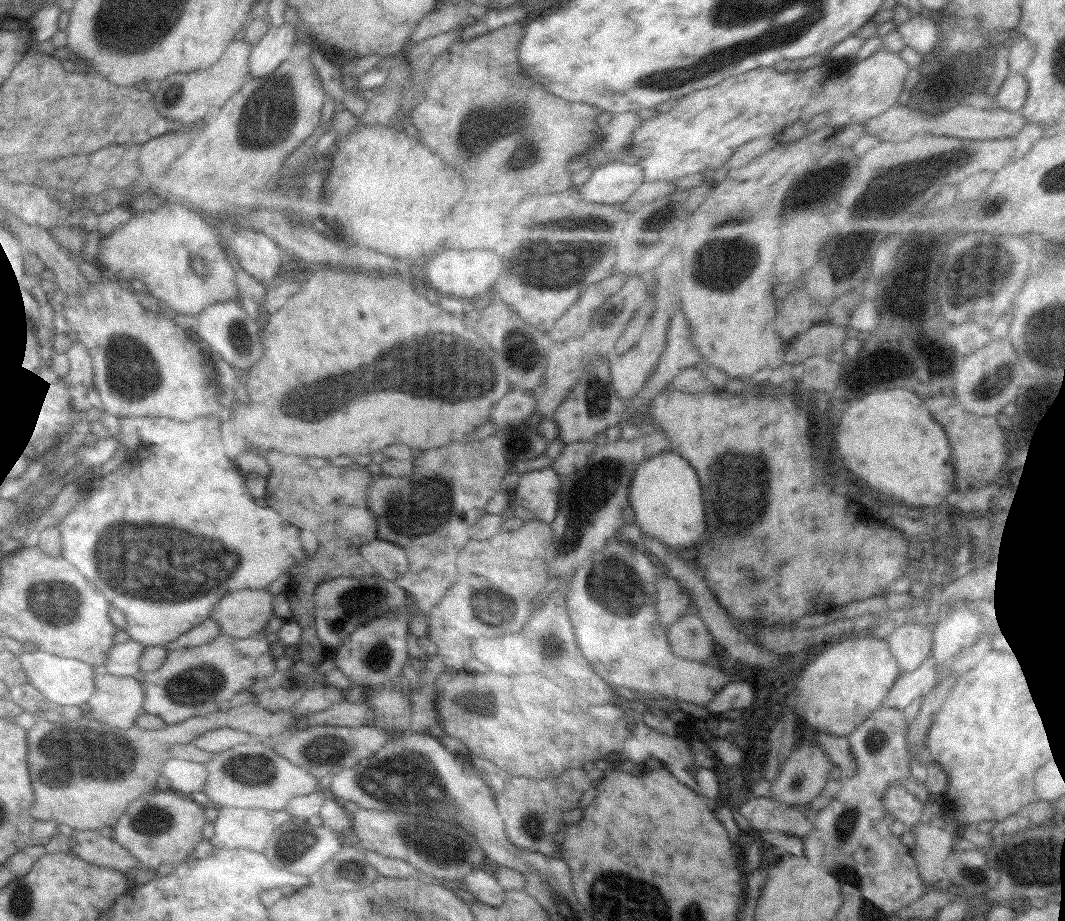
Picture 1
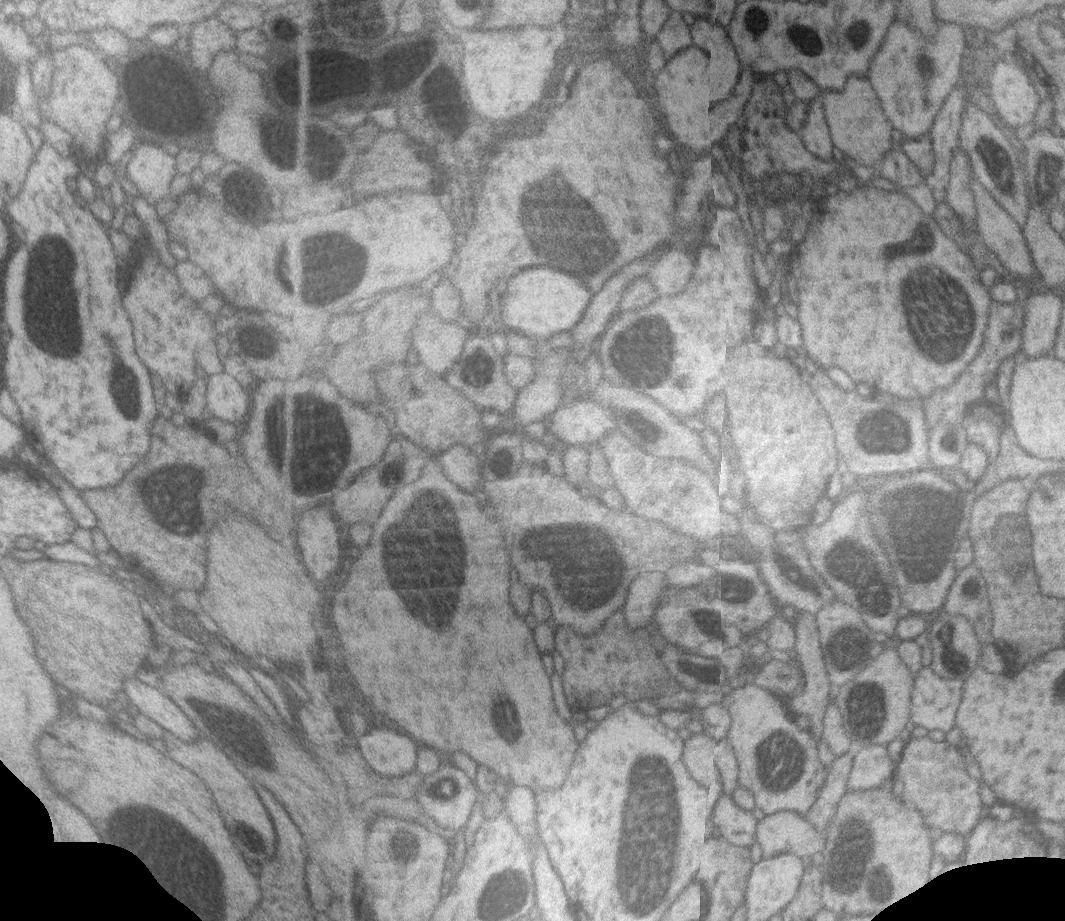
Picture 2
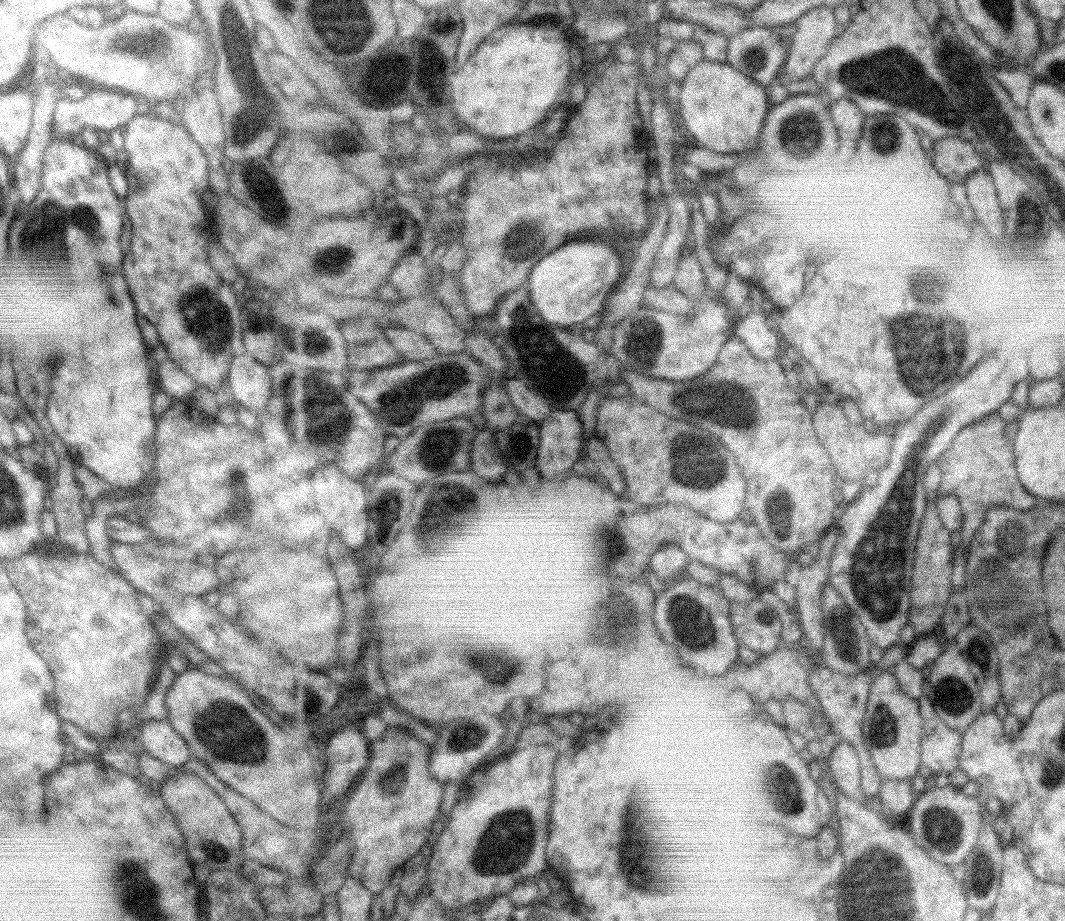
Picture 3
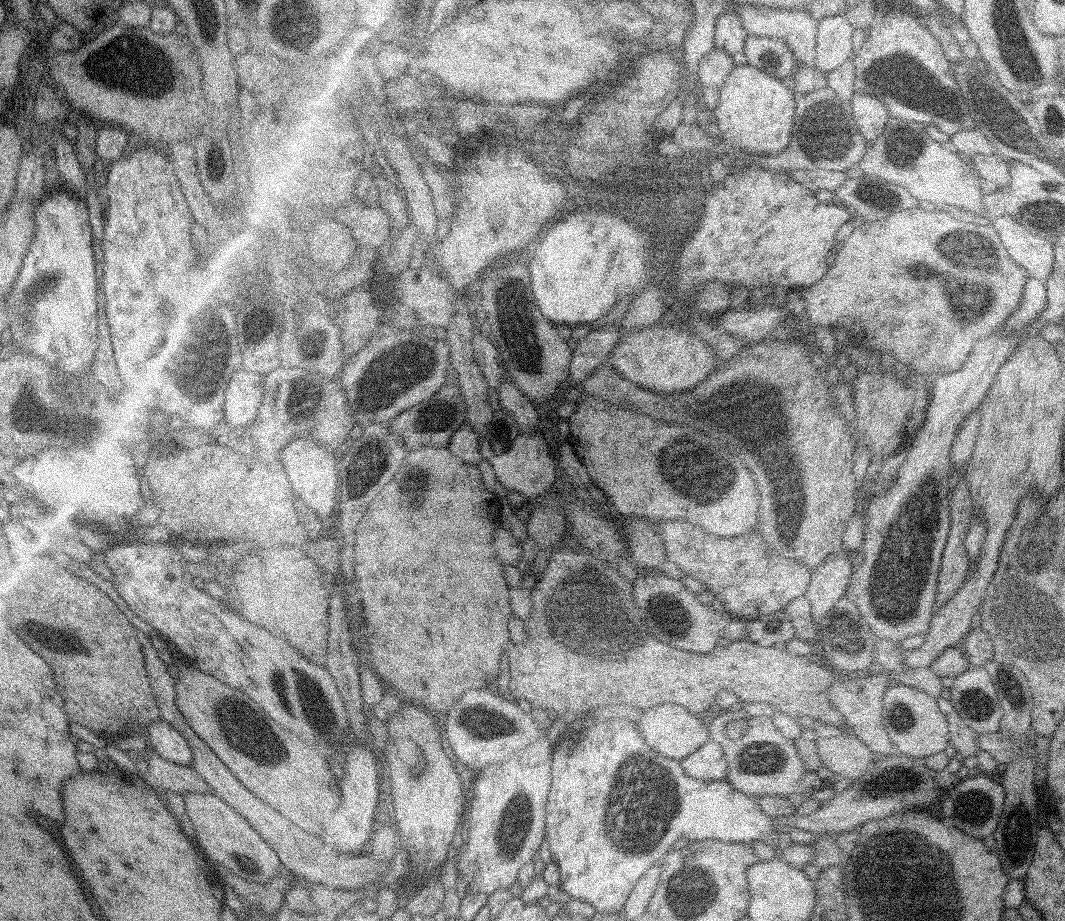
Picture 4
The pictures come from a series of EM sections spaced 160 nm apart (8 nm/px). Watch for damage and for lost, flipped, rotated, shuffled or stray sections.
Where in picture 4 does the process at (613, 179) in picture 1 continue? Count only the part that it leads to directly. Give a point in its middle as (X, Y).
(243, 392)

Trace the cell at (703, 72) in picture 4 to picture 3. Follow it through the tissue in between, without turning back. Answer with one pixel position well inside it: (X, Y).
(687, 54)

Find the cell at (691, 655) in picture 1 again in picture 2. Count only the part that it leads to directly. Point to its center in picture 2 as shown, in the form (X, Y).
(673, 272)

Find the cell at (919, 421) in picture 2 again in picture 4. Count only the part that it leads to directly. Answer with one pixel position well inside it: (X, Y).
(889, 415)

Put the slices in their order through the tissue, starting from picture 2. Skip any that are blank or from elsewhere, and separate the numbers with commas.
2, 1, 3, 4

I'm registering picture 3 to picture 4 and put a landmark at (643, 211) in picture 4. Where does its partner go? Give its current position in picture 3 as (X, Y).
(634, 215)

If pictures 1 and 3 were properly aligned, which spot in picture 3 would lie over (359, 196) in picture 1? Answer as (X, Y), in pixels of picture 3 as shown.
(283, 630)

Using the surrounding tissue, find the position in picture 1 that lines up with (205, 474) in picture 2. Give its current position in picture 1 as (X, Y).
(531, 150)

